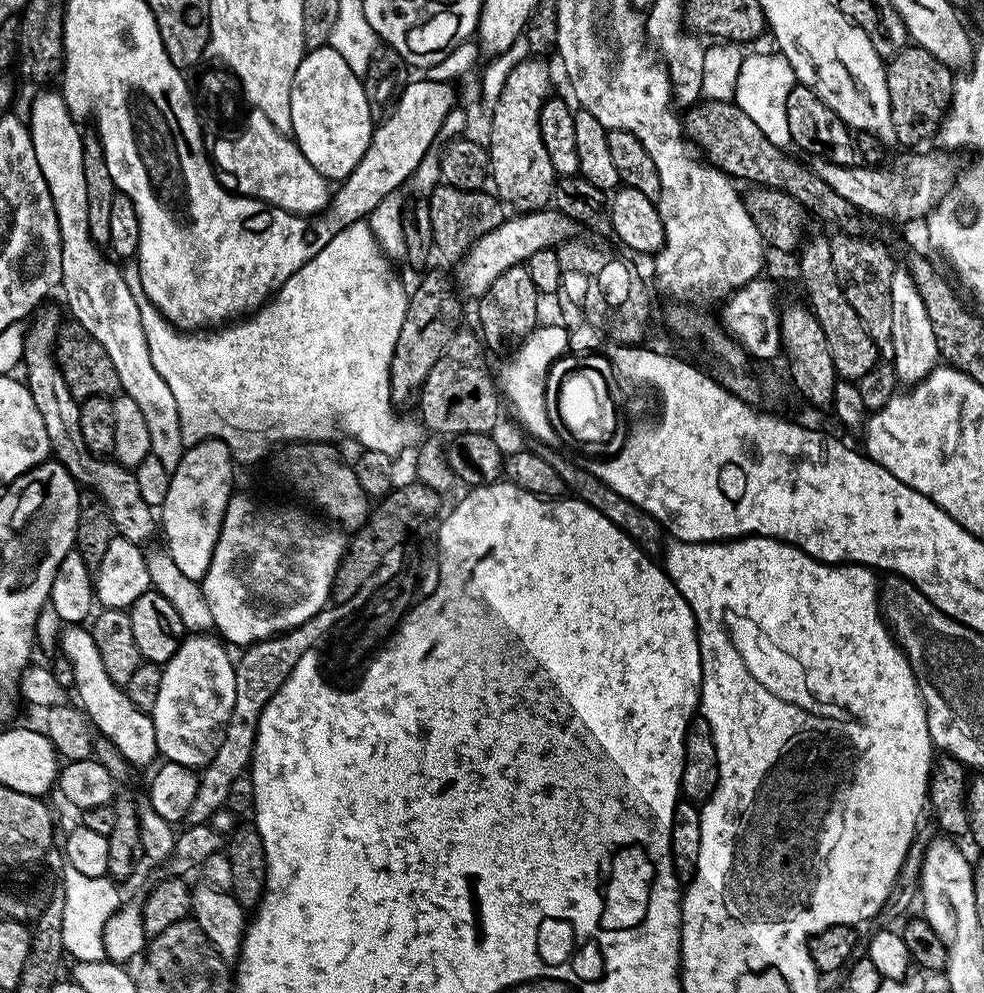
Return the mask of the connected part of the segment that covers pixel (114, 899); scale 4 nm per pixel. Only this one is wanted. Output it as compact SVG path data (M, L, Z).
M70 867L63 869L64 877L62 883L65 890L65 905L62 911L62 942L64 951L73 961L98 962L105 959L103 950L103 927L110 921L110 916L114 915L117 909L122 905L120 892L116 889L117 881L108 876L99 876L98 878L86 878L86 874L78 874L78 870Z

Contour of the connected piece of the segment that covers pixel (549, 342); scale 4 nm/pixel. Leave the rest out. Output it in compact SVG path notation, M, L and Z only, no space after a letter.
M563 323L548 324L545 328L544 325L538 326L529 336L519 341L520 349L505 362L504 369L498 372L498 384L507 407L509 404L513 414L520 419L521 426L540 440L553 435L546 410L546 382L552 363L569 351L568 340L570 341L570 333Z

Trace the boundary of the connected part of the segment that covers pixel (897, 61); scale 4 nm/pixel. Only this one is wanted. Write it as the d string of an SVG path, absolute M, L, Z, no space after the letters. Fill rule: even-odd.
M909 46L891 57L888 69L888 89L892 95L892 126L895 139L904 144L916 144L937 135L948 115L954 91L953 69L946 67L934 54Z

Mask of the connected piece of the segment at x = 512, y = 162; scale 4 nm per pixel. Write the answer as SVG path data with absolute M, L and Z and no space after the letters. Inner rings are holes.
M529 58L523 60L512 71L508 85L502 90L498 102L491 109L492 125L488 128L488 167L490 169L491 183L496 183L494 192L505 205L513 204L521 213L535 212L536 209L547 209L552 199L552 188L556 185L557 175L554 166L550 166L550 154L546 154L546 142L542 140L540 129L540 115L542 106L550 99L548 92L552 88L552 76L543 64L543 59Z

